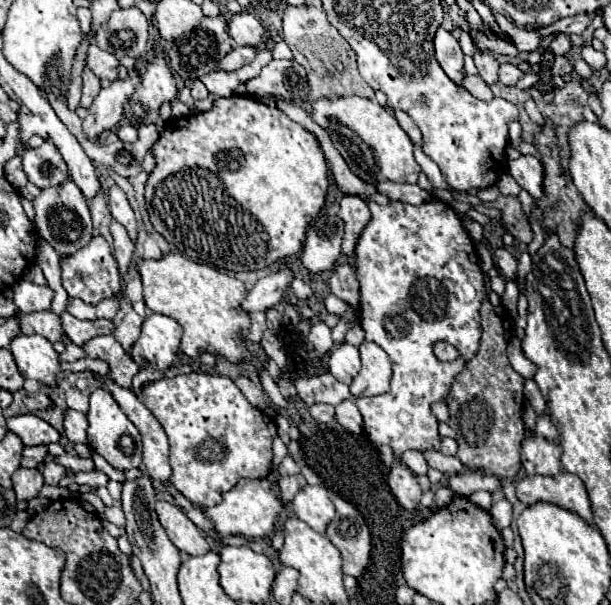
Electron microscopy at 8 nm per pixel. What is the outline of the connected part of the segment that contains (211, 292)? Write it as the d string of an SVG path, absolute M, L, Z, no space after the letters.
M180 253L165 254L159 262L143 260L139 266L139 274L143 280L147 308L171 316L183 326L185 334L181 350L187 356L197 358L201 350L209 350L225 356L229 362L243 362L255 358L255 354L243 342L243 336L251 324L249 312L239 308L247 294L243 282L211 264L193 262Z

